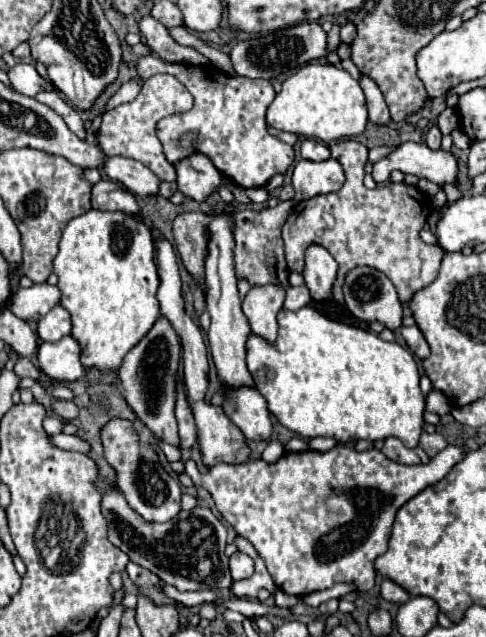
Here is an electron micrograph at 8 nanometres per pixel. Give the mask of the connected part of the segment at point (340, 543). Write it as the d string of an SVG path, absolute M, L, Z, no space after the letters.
M338 444L328 452L286 452L274 464L266 464L262 460L240 466L228 464L224 484L218 482L216 490L212 488L216 480L214 470L206 476L200 474L198 484L208 484L210 492L216 498L222 496L222 490L230 488L230 506L218 504L220 514L242 538L246 538L256 548L258 556L266 562L274 584L282 592L306 596L316 590L332 588L340 582L354 582L360 592L366 592L374 586L374 560L388 548L396 510L418 492L422 492L426 486L440 482L452 470L452 466L462 460L462 456L462 448L448 446L440 454L436 454L426 466L406 466L388 460L378 448L356 452L348 444Z

